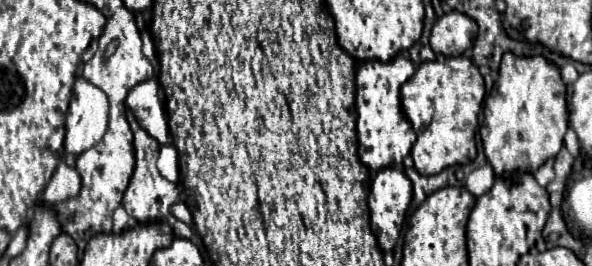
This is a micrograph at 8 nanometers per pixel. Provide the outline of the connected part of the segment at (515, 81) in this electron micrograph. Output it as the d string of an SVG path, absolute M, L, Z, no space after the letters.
M504 53L498 69L496 87L484 103L484 121L480 137L488 163L496 175L510 175L514 171L534 173L544 161L558 155L568 129L566 83L560 69L544 55L518 57Z

